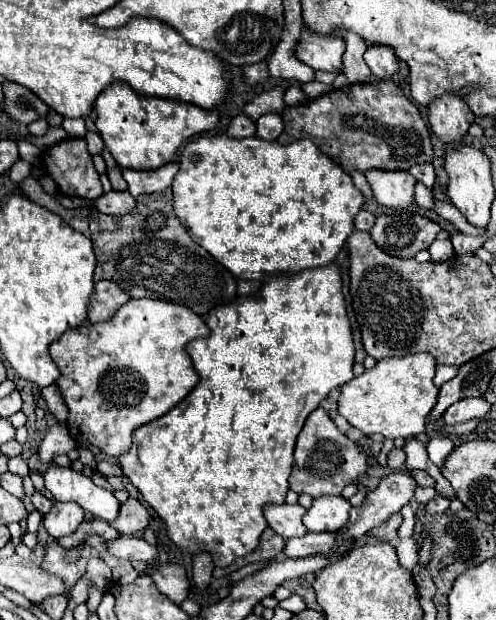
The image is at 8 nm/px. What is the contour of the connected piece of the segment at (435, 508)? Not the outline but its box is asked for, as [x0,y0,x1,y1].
[425,496,449,516]

